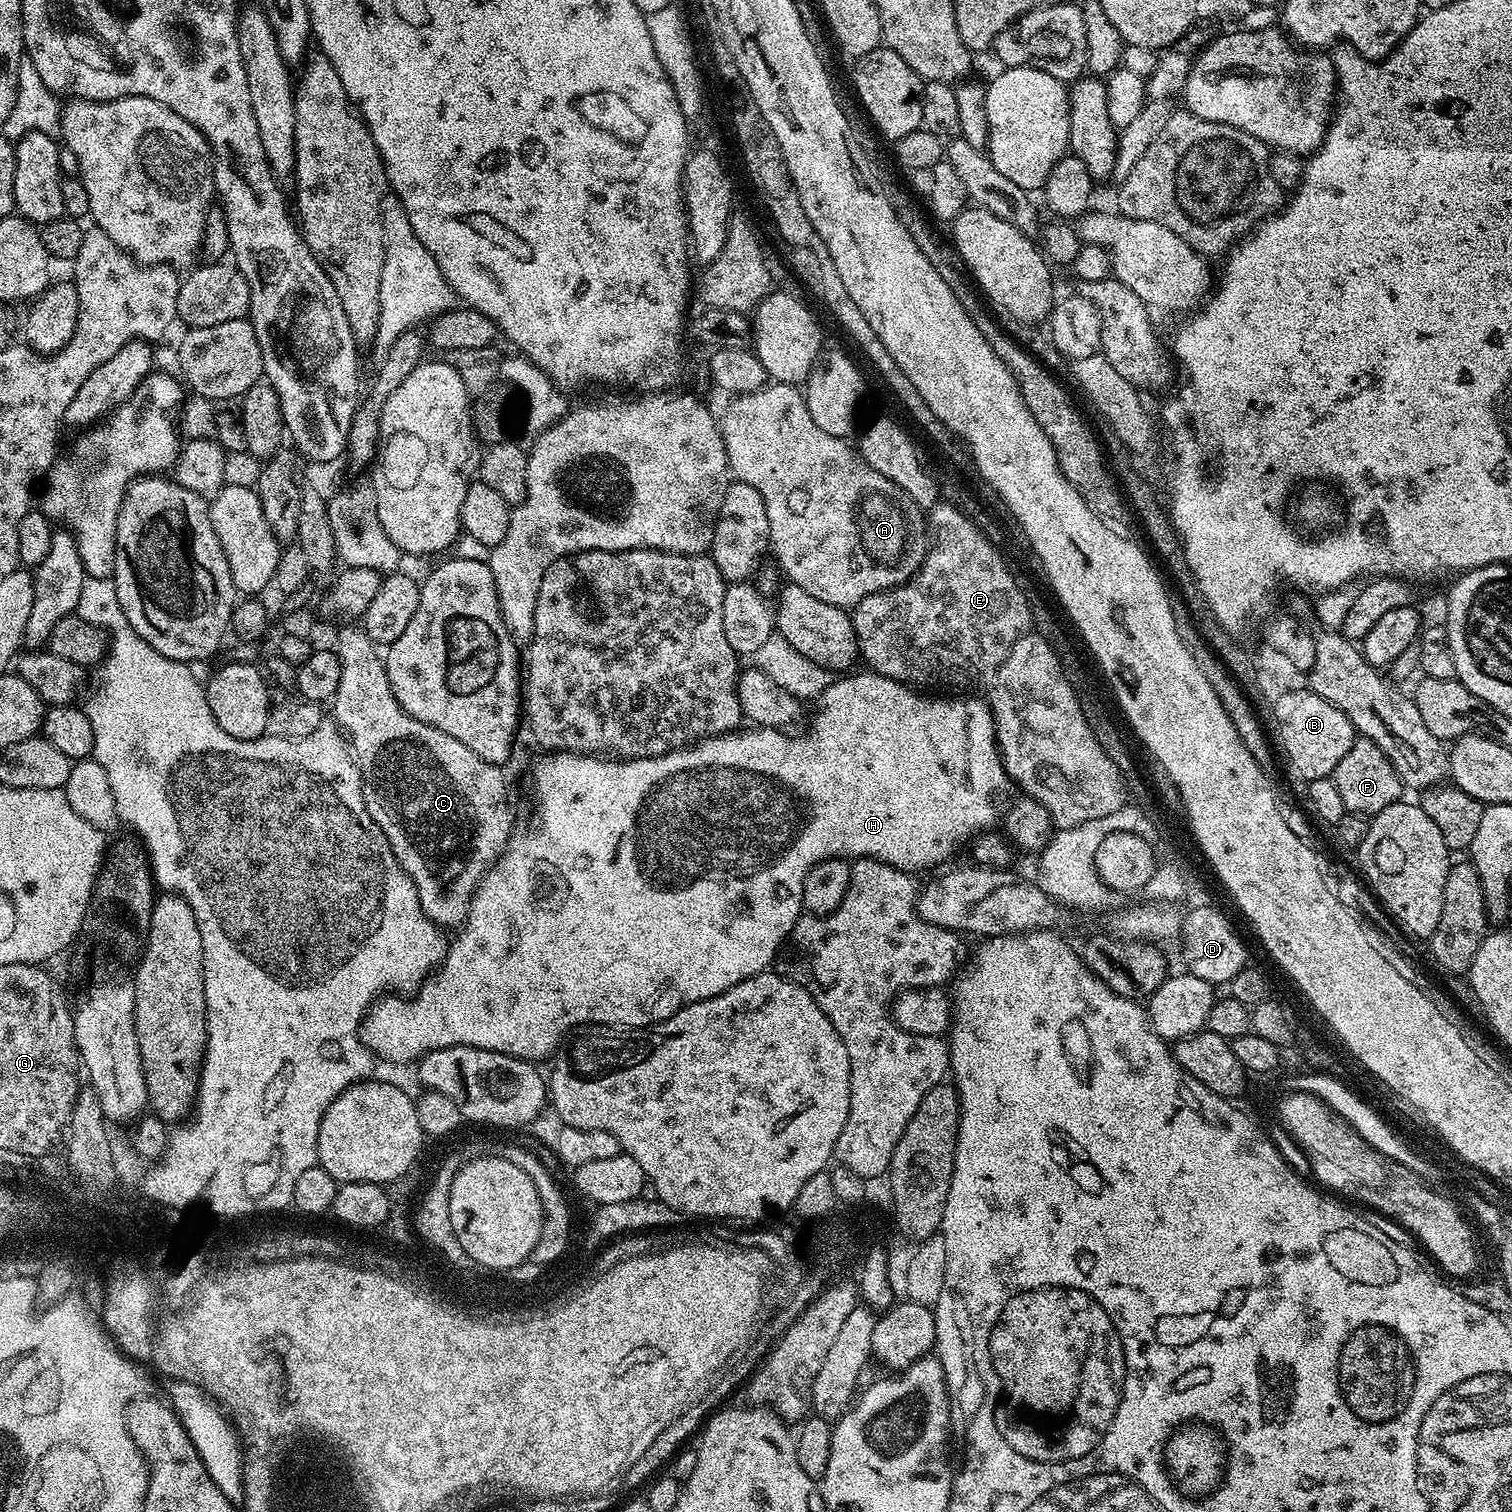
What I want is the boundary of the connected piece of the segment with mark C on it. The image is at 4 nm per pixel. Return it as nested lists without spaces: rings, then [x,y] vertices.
[[[363,627],[342,629],[340,637],[337,638],[336,644],[334,643],[334,651],[340,660],[341,677],[338,678],[338,690],[330,701],[330,716],[336,727],[344,733],[356,765],[360,767],[362,798],[366,802],[366,810],[376,824],[376,828],[382,830],[382,834],[386,836],[386,842],[390,844],[394,858],[400,863],[400,869],[414,882],[426,918],[441,929],[447,930],[452,927],[455,929],[464,923],[470,910],[472,896],[475,894],[477,886],[480,885],[480,879],[494,867],[514,831],[512,808],[508,805],[508,780],[504,777],[505,769],[501,765],[491,764],[478,758],[478,754],[474,754],[474,750],[462,746],[462,742],[458,742],[458,738],[450,738],[450,734],[442,734],[442,730],[438,730],[434,726],[426,726],[426,722],[418,722],[418,718],[410,718],[410,714],[406,714],[406,710],[402,710],[402,706],[398,706],[398,698],[394,698],[394,690],[388,681],[385,657],[381,653],[380,656],[376,653],[379,652],[377,645],[373,644],[372,640],[364,633]]]

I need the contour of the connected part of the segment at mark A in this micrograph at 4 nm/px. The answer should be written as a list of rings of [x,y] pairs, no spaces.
[[[768,382],[764,387],[754,390],[753,393],[737,395],[731,402],[733,404],[724,412],[724,420],[722,416],[719,421],[720,433],[724,439],[724,449],[728,459],[728,471],[739,483],[754,486],[754,490],[758,490],[758,494],[762,494],[762,502],[766,506],[766,518],[768,519],[770,552],[771,555],[776,555],[776,560],[780,563],[781,568],[779,571],[781,573],[784,571],[791,583],[802,586],[802,590],[806,590],[806,594],[814,594],[814,598],[822,598],[822,602],[830,602],[834,606],[848,610],[858,602],[862,602],[862,598],[875,592],[885,592],[896,588],[920,571],[930,543],[929,537],[926,535],[925,513],[899,486],[890,482],[890,478],[878,474],[878,470],[873,470],[860,457],[859,451],[853,445],[852,448],[848,445],[849,441],[845,437],[826,434],[826,430],[821,430],[814,423],[814,418],[810,418],[810,410],[806,406],[799,387]]]

